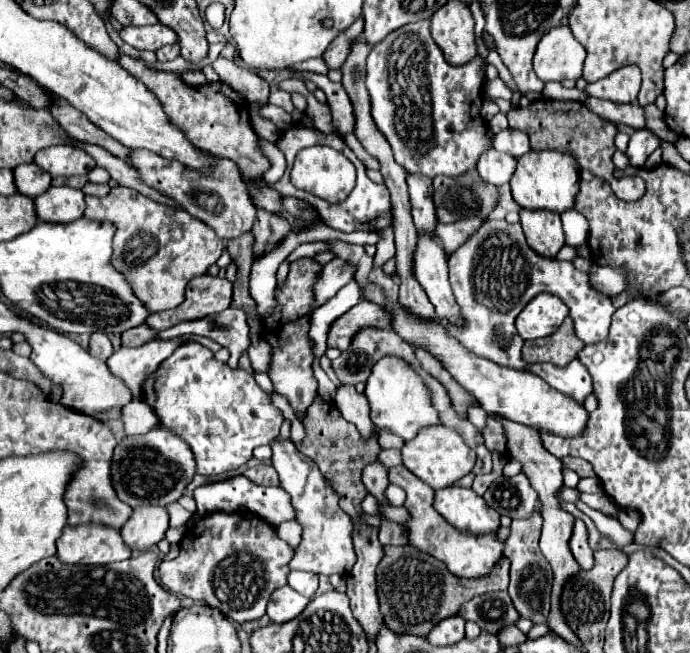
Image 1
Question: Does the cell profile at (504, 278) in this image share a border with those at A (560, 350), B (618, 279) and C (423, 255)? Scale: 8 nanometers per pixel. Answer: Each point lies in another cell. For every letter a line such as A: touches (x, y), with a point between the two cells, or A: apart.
A: touches (541, 362)
B: touches (595, 289)
C: touches (454, 298)

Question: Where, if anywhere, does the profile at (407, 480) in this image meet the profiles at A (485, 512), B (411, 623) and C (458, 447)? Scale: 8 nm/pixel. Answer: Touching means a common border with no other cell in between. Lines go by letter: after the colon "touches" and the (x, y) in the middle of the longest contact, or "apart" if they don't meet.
A: touches (452, 524)
B: touches (447, 565)
C: touches (417, 477)

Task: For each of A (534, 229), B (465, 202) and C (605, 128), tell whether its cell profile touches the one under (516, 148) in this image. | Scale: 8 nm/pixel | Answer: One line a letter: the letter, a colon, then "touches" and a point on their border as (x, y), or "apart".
A: apart
B: apart
C: touches (525, 134)

